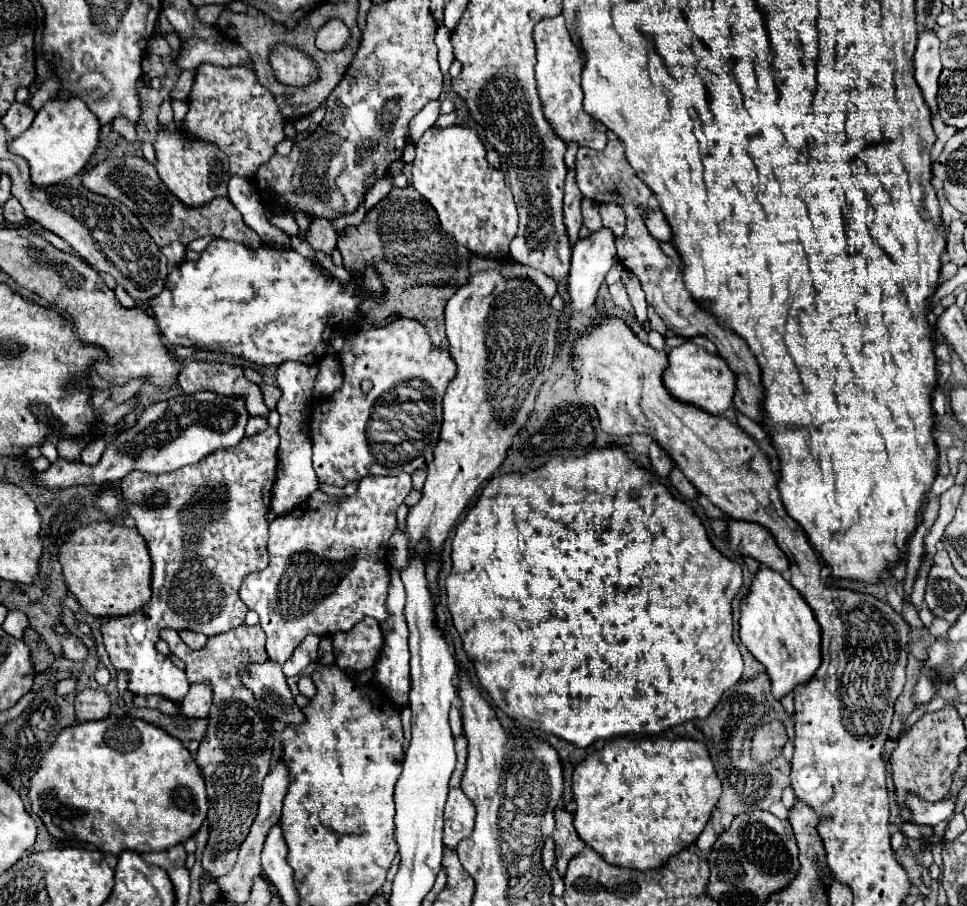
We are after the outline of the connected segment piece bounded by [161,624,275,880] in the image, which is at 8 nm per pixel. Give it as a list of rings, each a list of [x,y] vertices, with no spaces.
[[[243,624],[225,634],[211,636],[201,650],[187,648],[177,630],[161,630],[161,638],[169,644],[173,654],[185,662],[187,680],[191,684],[209,684],[213,688],[209,724],[195,760],[207,782],[209,796],[207,820],[211,836],[203,850],[203,870],[217,880],[235,866],[237,850],[257,816],[263,778],[271,768],[275,744],[273,718],[259,708],[253,692],[241,682],[241,672],[247,670],[249,664],[263,664],[269,660],[265,652],[265,634],[259,624]]]

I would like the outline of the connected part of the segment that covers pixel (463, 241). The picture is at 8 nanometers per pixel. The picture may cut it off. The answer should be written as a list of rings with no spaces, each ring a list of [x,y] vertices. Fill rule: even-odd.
[[[447,126],[447,128],[429,128],[419,142],[415,144],[417,156],[411,162],[411,184],[419,194],[423,194],[431,206],[435,208],[443,230],[447,230],[461,246],[471,252],[479,252],[485,258],[503,258],[509,254],[509,244],[517,234],[517,208],[513,202],[513,194],[503,180],[503,172],[493,168],[485,154],[485,144],[481,142],[475,128],[469,126]]]

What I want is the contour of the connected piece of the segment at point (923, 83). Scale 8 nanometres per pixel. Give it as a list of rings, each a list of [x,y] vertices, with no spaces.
[[[925,28],[917,40],[917,52],[913,56],[915,80],[923,92],[923,98],[931,112],[937,112],[937,78],[941,72],[939,38],[933,28]]]

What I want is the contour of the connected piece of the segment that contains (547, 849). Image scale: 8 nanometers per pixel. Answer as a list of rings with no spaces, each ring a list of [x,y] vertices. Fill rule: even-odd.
[[[547,838],[545,846],[543,846],[543,866],[547,872],[551,872],[555,866],[555,842],[553,842],[553,838]]]

